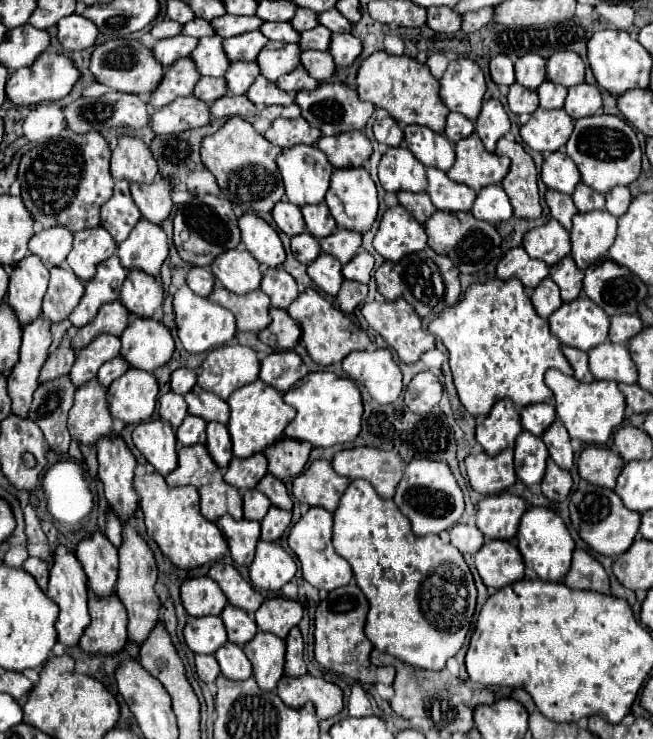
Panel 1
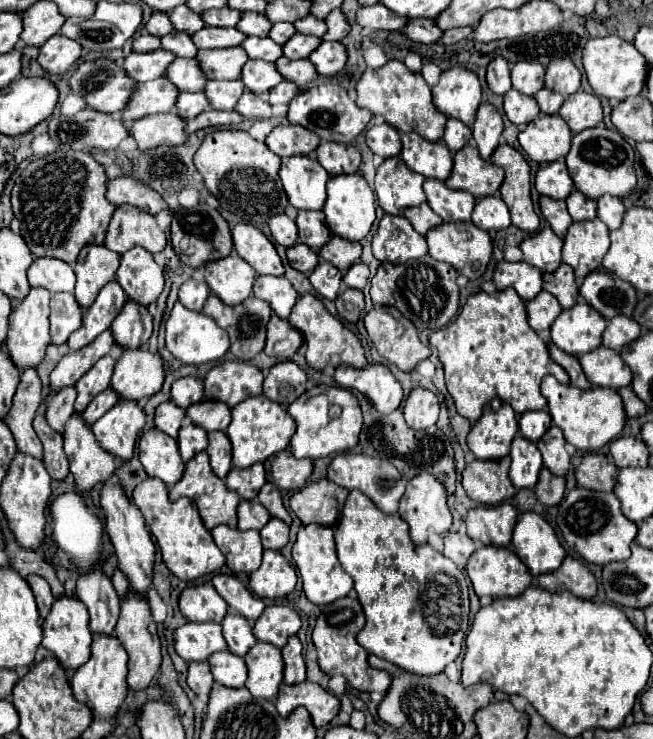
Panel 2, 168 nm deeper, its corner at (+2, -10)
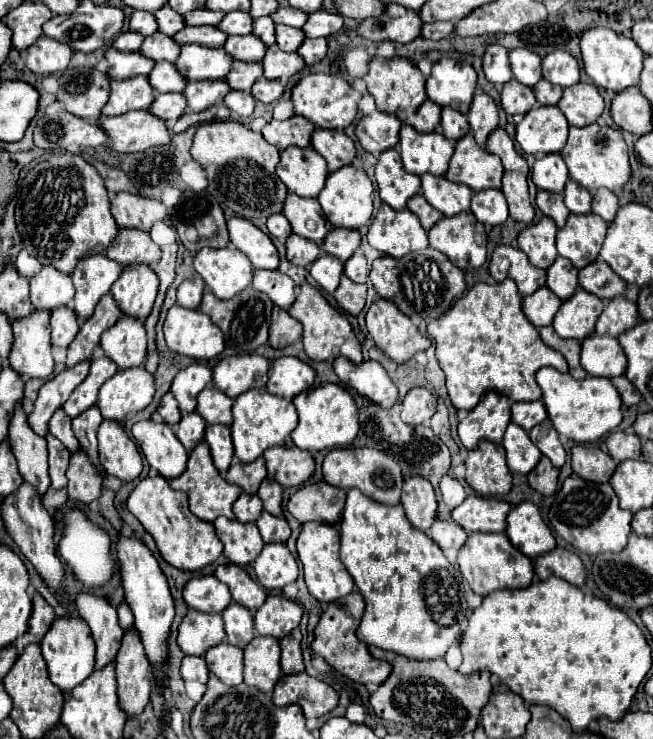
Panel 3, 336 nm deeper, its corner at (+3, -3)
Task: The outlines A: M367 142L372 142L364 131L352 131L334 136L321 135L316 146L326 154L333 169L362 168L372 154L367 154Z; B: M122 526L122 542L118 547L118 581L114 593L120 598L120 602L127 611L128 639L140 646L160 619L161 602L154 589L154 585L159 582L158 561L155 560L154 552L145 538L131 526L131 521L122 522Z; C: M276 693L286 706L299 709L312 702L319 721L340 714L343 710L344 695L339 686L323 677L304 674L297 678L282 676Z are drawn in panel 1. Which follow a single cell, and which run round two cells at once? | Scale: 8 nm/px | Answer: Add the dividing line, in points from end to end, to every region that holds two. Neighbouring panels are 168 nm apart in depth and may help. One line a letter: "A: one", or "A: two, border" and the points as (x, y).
A: one
B: one
C: one

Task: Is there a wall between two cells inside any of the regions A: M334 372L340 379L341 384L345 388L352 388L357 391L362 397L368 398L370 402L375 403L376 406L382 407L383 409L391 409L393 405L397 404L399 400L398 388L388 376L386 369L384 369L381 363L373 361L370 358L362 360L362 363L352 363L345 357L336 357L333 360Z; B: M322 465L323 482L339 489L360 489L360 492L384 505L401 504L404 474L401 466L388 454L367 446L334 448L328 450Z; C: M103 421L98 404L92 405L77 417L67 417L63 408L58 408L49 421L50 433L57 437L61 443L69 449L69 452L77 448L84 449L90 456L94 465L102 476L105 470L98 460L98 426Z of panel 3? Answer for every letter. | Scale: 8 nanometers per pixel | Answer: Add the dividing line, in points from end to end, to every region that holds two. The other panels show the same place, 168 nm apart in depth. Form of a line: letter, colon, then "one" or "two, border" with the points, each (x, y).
A: one
B: one
C: two, border (72, 418), (70, 424), (79, 447)

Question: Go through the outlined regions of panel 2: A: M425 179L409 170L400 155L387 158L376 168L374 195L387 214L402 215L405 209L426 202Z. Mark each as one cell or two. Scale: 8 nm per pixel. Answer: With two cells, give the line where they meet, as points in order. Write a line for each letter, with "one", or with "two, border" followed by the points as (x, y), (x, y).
A: one

